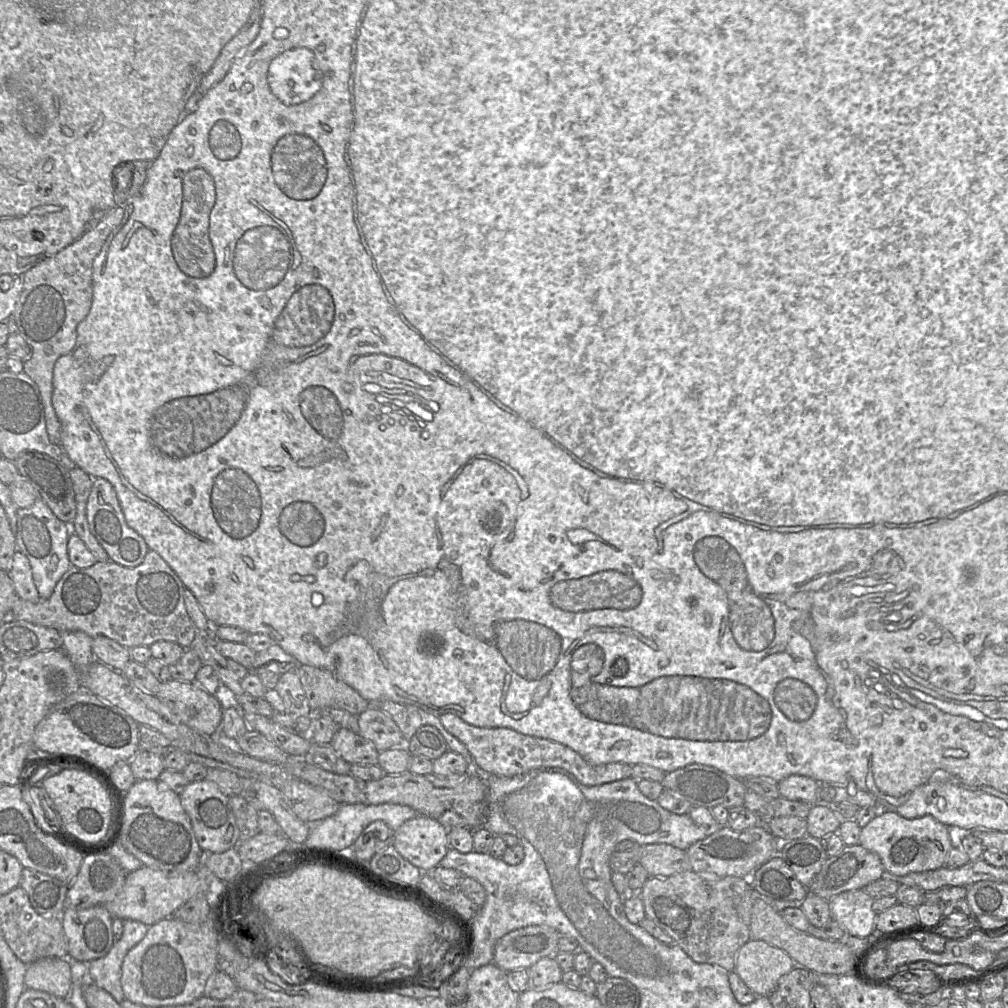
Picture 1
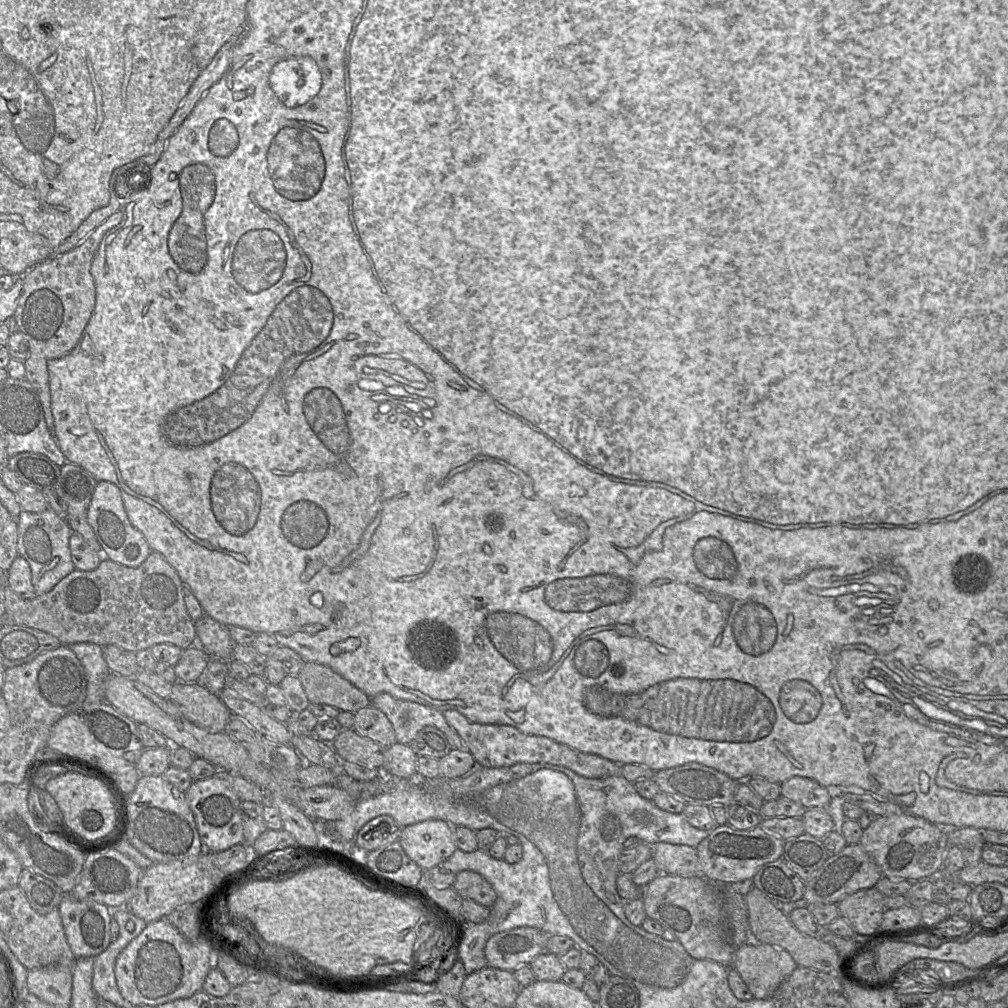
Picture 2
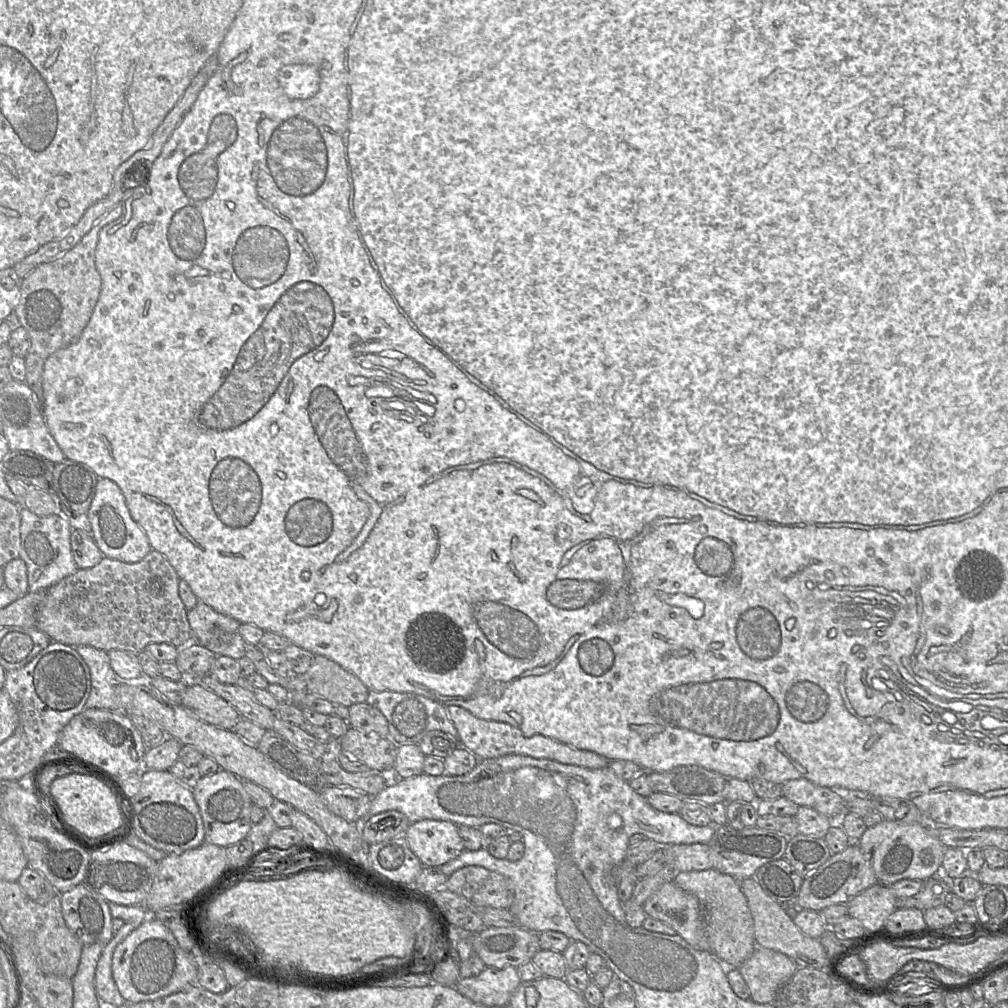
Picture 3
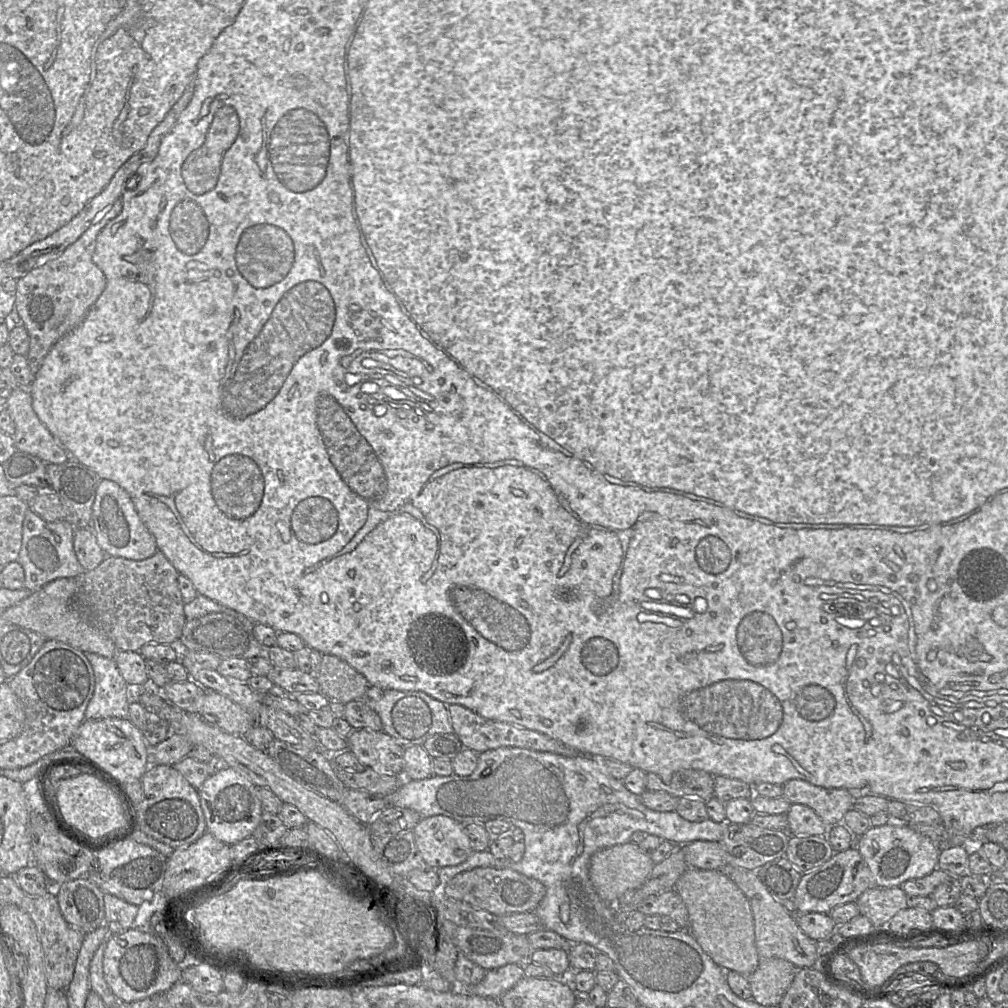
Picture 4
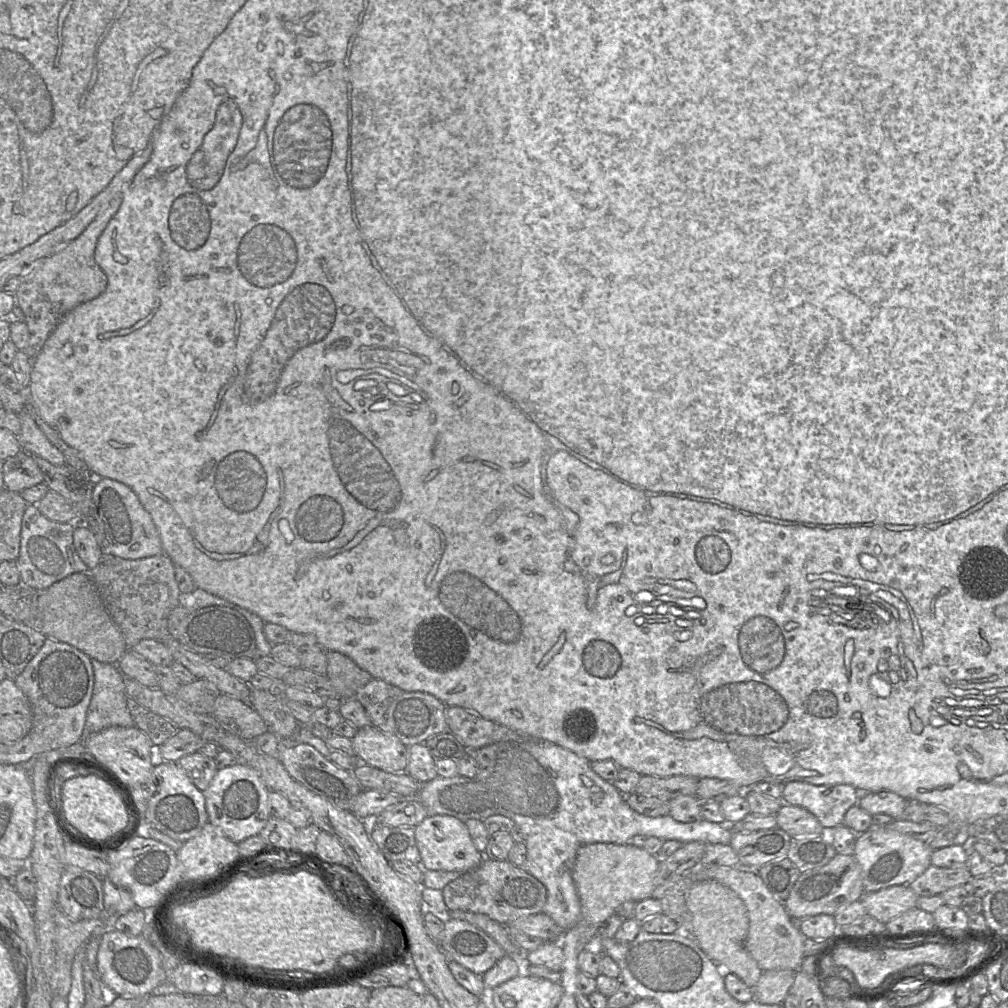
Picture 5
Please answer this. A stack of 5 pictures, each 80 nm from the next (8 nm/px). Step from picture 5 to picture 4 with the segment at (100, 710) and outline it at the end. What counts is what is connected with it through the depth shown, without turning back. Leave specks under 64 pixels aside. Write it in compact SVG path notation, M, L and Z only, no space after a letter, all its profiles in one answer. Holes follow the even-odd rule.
M84 653L95 677L93 696L85 711L85 720L129 719L132 689L123 679L113 658Z

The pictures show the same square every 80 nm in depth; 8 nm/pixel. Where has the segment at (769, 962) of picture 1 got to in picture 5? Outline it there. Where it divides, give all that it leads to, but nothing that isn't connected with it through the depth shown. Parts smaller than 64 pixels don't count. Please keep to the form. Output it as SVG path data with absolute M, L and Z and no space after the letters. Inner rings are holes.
M766 970L753 989L754 999L761 1004L782 1004L791 988L796 971Z

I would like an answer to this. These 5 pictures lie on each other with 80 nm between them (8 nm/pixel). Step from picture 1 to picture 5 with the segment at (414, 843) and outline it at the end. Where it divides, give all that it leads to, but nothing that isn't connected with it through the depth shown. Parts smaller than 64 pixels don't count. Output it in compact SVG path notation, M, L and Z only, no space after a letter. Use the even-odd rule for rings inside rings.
M429 815L415 827L421 866L425 870L466 873L478 867L485 859L471 839L465 822L450 815Z

